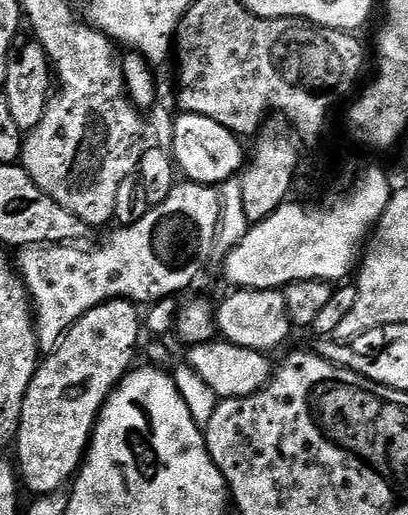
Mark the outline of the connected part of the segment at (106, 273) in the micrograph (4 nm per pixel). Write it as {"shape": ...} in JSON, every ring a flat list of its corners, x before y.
{"shape":[[191,182,177,183,175,188,170,190,170,194,166,198,166,202,161,204,153,204,149,207,146,218,138,218,138,222,127,226,117,227,117,232,112,232,105,238,104,244,100,244,97,248,84,248,88,246,77,246,75,243,67,244,35,244,29,248,21,248,18,252,18,271,20,279,24,285,28,287,28,295,32,301,32,311,34,313,34,323,36,326,36,339,44,350,51,350,56,347,56,343,63,338,68,327,78,318,82,318,90,310,94,310,94,306,105,304,107,300,130,300,137,306,148,306,159,300,167,300,175,297,175,292,184,292,196,279,200,276,200,271,204,268,208,256,213,255,213,245,216,242,217,228,220,225,221,215,221,197,219,191,211,184,194,184]]}

